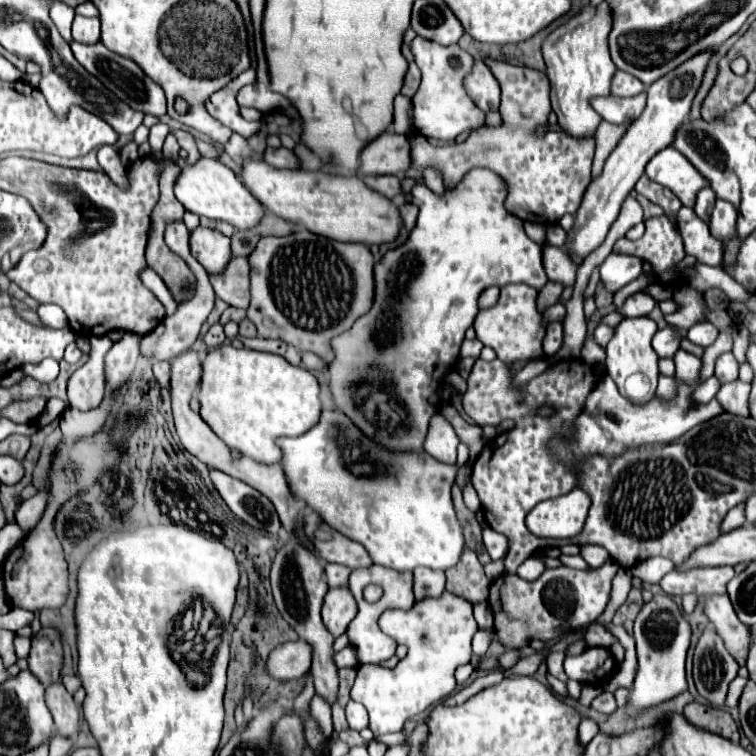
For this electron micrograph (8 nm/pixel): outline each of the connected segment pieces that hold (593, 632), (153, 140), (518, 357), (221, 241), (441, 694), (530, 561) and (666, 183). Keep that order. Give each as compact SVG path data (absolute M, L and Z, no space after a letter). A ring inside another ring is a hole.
M592 623L584 635L584 641L588 647L610 647L616 641L616 637L604 625Z
M156 123L152 129L150 129L150 149L152 149L152 153L154 155L158 155L160 151L162 151L162 143L164 143L164 139L166 139L166 135L170 133L170 129L168 129L168 125L164 125L164 123Z
M510 283L500 289L500 299L496 305L482 309L476 315L474 329L476 337L492 347L500 361L514 363L514 361L526 361L526 359L538 359L542 357L542 339L544 339L544 327L542 317L536 311L536 297L538 291L530 285Z
M198 227L190 235L190 249L198 263L208 271L208 275L218 275L228 267L228 259L232 259L230 237L214 231Z
M448 591L440 599L424 599L410 611L388 609L378 619L380 629L396 643L408 647L408 655L398 661L394 669L378 665L360 665L356 683L350 691L354 701L360 701L370 715L370 729L374 737L402 731L404 723L414 715L424 713L430 705L446 699L454 687L454 671L458 665L470 663L470 643L478 625L472 617L472 605Z
M532 555L518 567L518 577L526 581L536 581L544 571L546 571L544 559L540 555Z
M672 145L658 151L648 161L644 173L654 183L670 189L676 197L680 197L682 205L686 207L694 207L696 193L708 185L708 181L692 167L692 163Z

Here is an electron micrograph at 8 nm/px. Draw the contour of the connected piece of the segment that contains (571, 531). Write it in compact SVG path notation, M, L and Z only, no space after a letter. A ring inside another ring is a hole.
M574 489L564 497L538 503L526 517L530 533L536 537L566 539L582 531L588 517L590 497L582 489Z

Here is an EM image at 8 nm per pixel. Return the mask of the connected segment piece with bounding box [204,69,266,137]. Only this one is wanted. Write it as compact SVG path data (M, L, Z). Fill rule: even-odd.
M248 69L244 73L240 73L236 79L232 79L232 83L228 83L226 87L222 87L220 91L216 91L214 95L210 95L204 103L206 111L218 119L222 125L230 127L234 133L240 133L244 137L252 137L256 135L264 125L266 121L260 119L256 123L250 123L246 121L242 115L240 115L240 107L236 103L236 95L238 91L244 87L244 85L252 85L256 83L256 69Z

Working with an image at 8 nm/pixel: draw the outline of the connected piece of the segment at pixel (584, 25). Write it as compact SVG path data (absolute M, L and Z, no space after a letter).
M608 3L598 7L584 7L574 19L558 27L542 45L542 55L546 61L546 73L550 79L550 101L552 111L558 115L558 125L564 133L586 139L594 137L602 117L592 109L592 97L606 97L610 93L610 81L616 73L616 65L608 51L608 33L612 27Z

